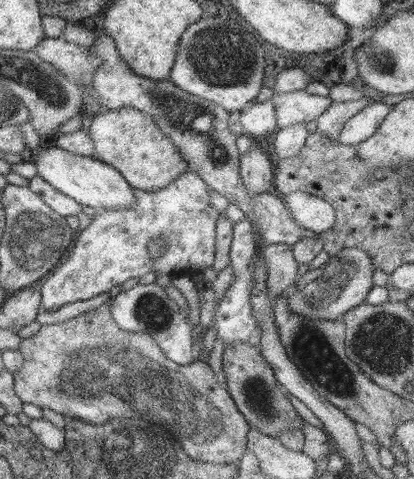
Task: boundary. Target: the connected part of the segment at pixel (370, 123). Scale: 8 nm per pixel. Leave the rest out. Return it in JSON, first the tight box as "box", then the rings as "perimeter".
{"box":[337,101,390,146],"perimeter":[[[370,101],[370,105],[364,106],[362,111],[358,111],[344,124],[337,140],[342,145],[358,146],[362,141],[374,135],[390,110],[390,105],[386,105],[385,101]]]}

